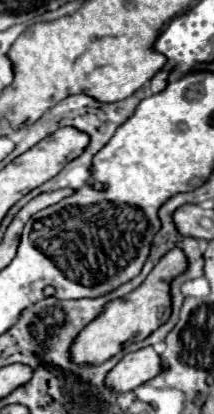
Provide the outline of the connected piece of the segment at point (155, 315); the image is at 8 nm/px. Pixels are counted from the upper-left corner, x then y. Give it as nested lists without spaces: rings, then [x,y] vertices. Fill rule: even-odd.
[[[173,248],[165,254],[159,264],[151,270],[147,280],[135,288],[125,298],[113,300],[105,306],[105,312],[95,318],[73,342],[71,356],[79,364],[101,364],[123,350],[123,346],[131,340],[145,340],[153,334],[161,324],[165,324],[171,316],[171,280],[187,270],[187,256],[181,248]]]

